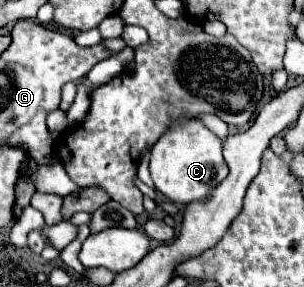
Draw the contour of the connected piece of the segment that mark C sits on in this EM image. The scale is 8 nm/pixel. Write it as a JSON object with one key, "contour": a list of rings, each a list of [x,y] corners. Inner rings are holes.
{"contour":[[[195,117],[181,119],[151,147],[151,179],[155,189],[177,205],[207,201],[211,191],[227,177],[227,163],[221,153],[221,139]]]}

